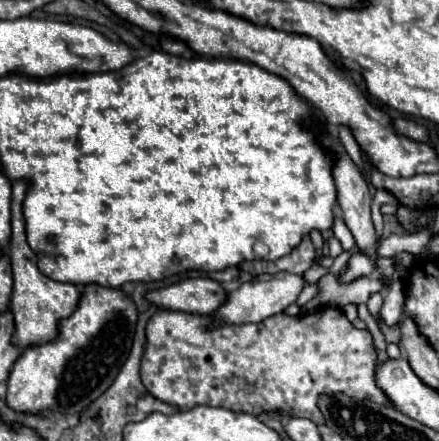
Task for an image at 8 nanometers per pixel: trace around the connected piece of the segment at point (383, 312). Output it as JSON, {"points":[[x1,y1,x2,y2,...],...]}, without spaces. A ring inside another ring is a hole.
{"points":[[395,280,391,284,391,288,385,292,385,302,379,310,379,316,377,320,387,324,387,326,393,326,397,324,397,318,393,314,401,314,403,312,403,302,405,302,405,288,399,280]]}

